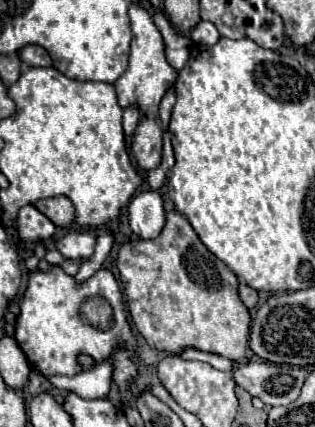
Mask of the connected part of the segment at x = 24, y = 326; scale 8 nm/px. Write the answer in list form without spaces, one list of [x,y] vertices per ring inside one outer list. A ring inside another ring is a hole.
[[[58,265],[50,267],[50,271],[30,271],[28,287],[22,299],[22,315],[18,315],[16,319],[16,341],[24,351],[24,355],[28,357],[28,361],[32,363],[32,367],[40,369],[44,377],[52,377],[52,375],[70,377],[80,373],[82,371],[78,363],[80,355],[90,355],[94,365],[100,365],[102,361],[114,355],[112,381],[118,385],[120,391],[128,391],[128,387],[138,377],[138,363],[134,361],[138,343],[126,319],[122,291],[112,271],[108,269],[96,271],[84,283],[76,283],[76,279],[70,277]],[[90,291],[102,291],[102,295],[106,295],[106,299],[114,303],[114,319],[118,319],[118,327],[114,327],[114,331],[106,331],[106,335],[98,335],[98,331],[90,331],[90,327],[82,327],[82,323],[78,323],[78,299],[82,299],[82,295],[90,295]],[[118,339],[124,341],[120,349],[116,349]]]

